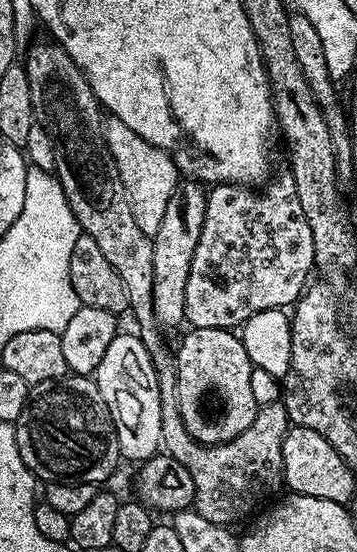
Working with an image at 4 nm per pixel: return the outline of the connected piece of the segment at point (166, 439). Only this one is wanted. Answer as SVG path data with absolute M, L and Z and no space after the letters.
M31 43L26 52L24 67L28 86L32 90L32 106L37 124L42 126L54 147L54 172L68 198L68 206L85 235L96 238L96 246L104 258L112 262L120 282L128 290L129 311L134 312L137 331L144 346L150 351L158 385L162 395L162 442L165 451L192 474L196 494L192 505L210 522L234 526L257 504L262 504L274 491L283 487L284 438L290 431L290 415L285 403L261 405L248 430L223 444L202 444L186 429L182 418L182 405L178 402L178 365L172 348L162 341L158 311L154 309L154 278L152 276L151 236L144 234L132 218L132 206L120 182L120 170L108 150L104 109L94 97L86 75L76 62L62 49L61 44Z

